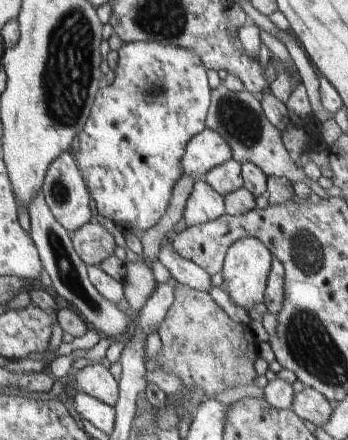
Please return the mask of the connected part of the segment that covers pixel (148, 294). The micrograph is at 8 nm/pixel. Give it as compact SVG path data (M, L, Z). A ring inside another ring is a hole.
M141 259L126 263L126 277L123 283L126 301L139 313L156 292L158 285L149 263Z

